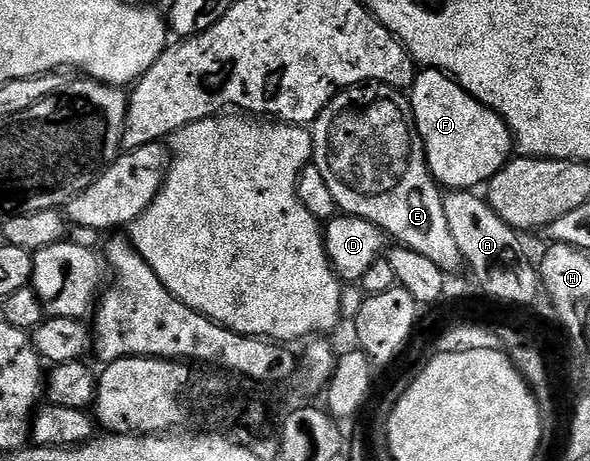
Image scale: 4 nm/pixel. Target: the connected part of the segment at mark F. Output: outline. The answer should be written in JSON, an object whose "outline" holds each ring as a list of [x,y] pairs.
{"outline":[[[434,69],[420,70],[409,88],[409,98],[419,136],[427,150],[427,170],[431,172],[440,188],[452,191],[479,189],[490,183],[491,178],[507,166],[513,155],[513,140],[507,122],[493,108],[474,99],[447,72]]]}

